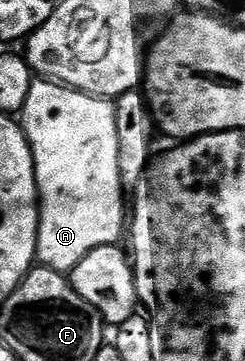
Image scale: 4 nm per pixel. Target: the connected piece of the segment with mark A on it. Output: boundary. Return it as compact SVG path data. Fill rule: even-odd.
M37 77L34 78L31 89L27 93L27 101L19 112L19 122L29 142L29 148L33 154L35 173L37 174L37 193L39 196L41 220L37 230L36 262L42 267L50 267L53 271L62 273L72 272L73 267L79 265L79 261L83 261L83 257L87 257L87 253L91 253L91 249L102 247L103 245L116 244L120 240L117 238L120 237L121 230L124 227L126 230L127 227L127 195L121 186L121 174L119 173L119 129L115 129L115 109L113 108L113 103L108 99L100 99L94 95L88 95L70 87L64 87L62 83L54 83L50 80Z

